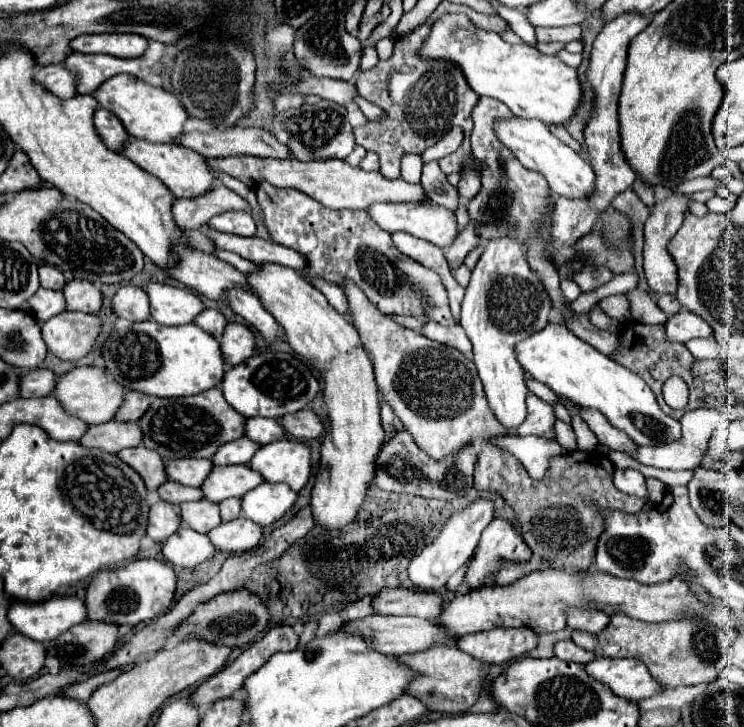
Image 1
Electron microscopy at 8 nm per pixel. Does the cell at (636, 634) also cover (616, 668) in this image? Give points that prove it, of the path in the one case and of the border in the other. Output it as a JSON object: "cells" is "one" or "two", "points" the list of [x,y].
{"cells":"two","points":[[597,658],[639,659],[646,664],[652,677],[659,681],[665,690]]}

